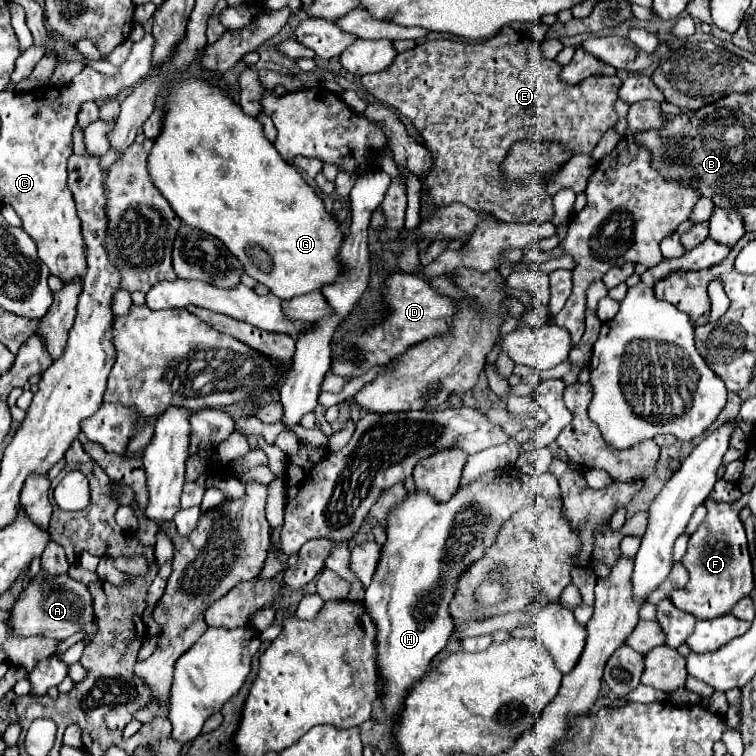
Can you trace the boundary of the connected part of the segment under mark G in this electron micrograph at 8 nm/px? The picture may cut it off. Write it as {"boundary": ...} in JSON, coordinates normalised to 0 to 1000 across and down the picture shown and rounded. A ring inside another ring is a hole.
{"boundary":[[[263,103],[239,106],[229,116],[221,130],[216,172],[197,204],[194,225],[239,294],[290,315],[321,349],[324,362],[353,378],[369,397],[425,384],[433,376],[443,376],[443,368],[451,365],[448,331],[454,307],[448,294],[430,278],[427,265],[398,230],[369,206],[351,183],[348,167],[335,153],[327,153],[292,116]]]}

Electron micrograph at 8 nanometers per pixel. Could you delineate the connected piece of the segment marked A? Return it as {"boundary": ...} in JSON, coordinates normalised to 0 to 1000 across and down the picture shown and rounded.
{"boundary":[[[49,759],[28,783],[28,791],[20,796],[20,804],[15,807],[15,828],[20,831],[20,839],[25,841],[44,841],[54,839],[73,847],[86,847],[102,836],[126,839],[126,812],[120,802],[120,788],[115,783],[115,775],[110,770],[102,770],[91,765],[89,759],[75,765],[57,765],[57,759]]]}

